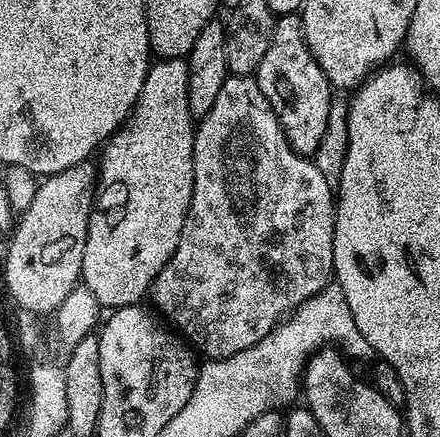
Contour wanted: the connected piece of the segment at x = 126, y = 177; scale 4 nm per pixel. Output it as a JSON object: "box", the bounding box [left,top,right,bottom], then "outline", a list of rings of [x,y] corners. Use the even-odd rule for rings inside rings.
{"box":[80,58,194,310],"outline":[[[181,58],[179,60],[157,59],[151,65],[146,74],[146,82],[142,82],[142,90],[138,94],[136,104],[132,107],[132,112],[128,119],[121,124],[120,129],[103,145],[99,153],[100,164],[98,163],[99,188],[95,193],[92,202],[92,212],[88,215],[88,229],[86,230],[86,250],[82,250],[82,270],[80,278],[83,287],[94,294],[94,298],[100,303],[101,309],[115,310],[122,307],[139,305],[141,301],[149,295],[150,289],[157,274],[170,262],[170,258],[176,253],[178,238],[182,234],[184,219],[190,206],[190,198],[194,190],[194,118],[190,114],[190,102],[188,101],[188,61]]]}

